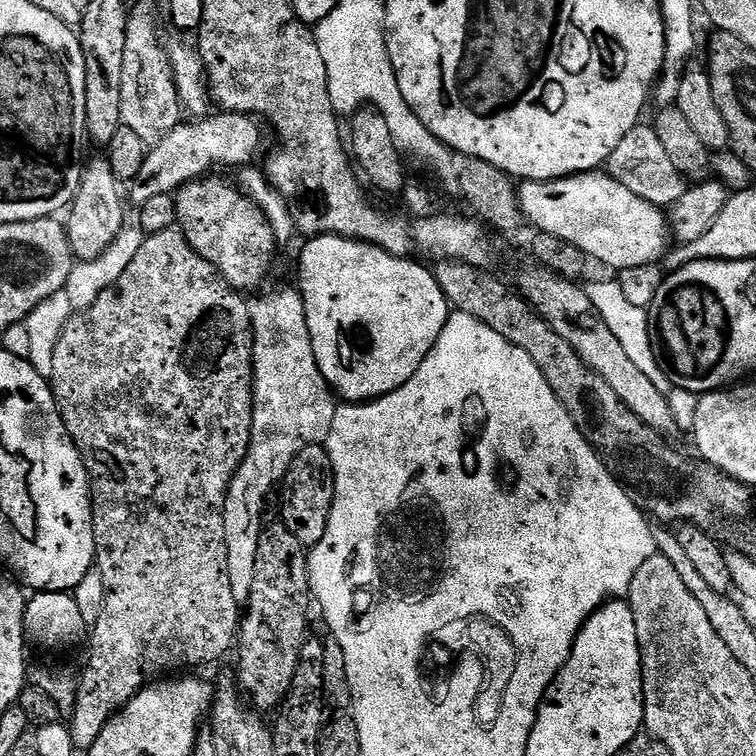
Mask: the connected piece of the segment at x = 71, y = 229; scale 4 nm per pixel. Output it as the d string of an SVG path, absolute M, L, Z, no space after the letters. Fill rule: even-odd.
M103 155L91 160L92 157L83 165L76 197L66 212L68 245L73 257L80 262L98 258L98 254L102 254L106 246L110 246L110 242L114 242L114 238L118 238L118 234L126 227L124 204L120 201L121 185L110 162Z

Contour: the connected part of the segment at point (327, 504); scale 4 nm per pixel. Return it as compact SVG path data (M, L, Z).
M307 444L305 448L298 450L286 470L279 492L279 519L286 530L290 530L294 538L298 538L305 550L311 550L315 544L322 542L322 534L326 534L330 510L334 506L334 466L330 462L327 447L324 444Z

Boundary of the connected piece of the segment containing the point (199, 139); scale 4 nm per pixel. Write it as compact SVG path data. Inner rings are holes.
M224 112L215 116L197 119L195 122L181 122L170 130L166 138L149 147L148 156L142 162L136 179L131 181L133 205L145 204L157 194L171 196L179 192L183 184L201 179L211 173L215 164L226 164L230 168L248 166L260 152L260 128L255 119L247 114Z

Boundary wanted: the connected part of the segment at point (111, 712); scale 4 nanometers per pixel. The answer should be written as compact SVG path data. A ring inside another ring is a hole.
M167 228L161 232L153 232L145 235L142 242L142 250L134 254L134 262L126 266L122 278L113 288L108 288L103 294L96 299L89 308L77 311L73 315L72 321L62 330L62 336L58 338L58 346L54 349L54 370L50 377L52 393L56 399L56 411L60 413L62 422L66 426L68 436L76 444L80 451L82 462L88 471L88 483L90 485L90 495L92 498L92 529L94 530L94 542L96 543L96 562L95 567L102 574L102 583L105 587L105 601L102 602L102 614L98 617L98 622L90 628L90 639L88 644L88 669L84 673L79 673L78 683L76 686L76 704L70 709L70 727L72 730L72 743L77 749L87 750L94 746L98 734L108 724L108 721L124 707L128 701L136 697L149 682L155 681L167 668L184 668L180 670L196 670L199 664L212 664L219 656L224 656L228 651L233 651L234 637L237 635L240 622L242 619L241 605L234 598L234 590L230 586L230 574L228 573L228 559L226 558L226 530L224 529L224 497L228 494L228 487L232 481L232 475L240 468L240 463L248 453L248 447L252 441L252 319L248 313L249 301L245 299L236 289L231 288L222 278L222 274L206 258L202 258L186 242L184 233L176 228Z

